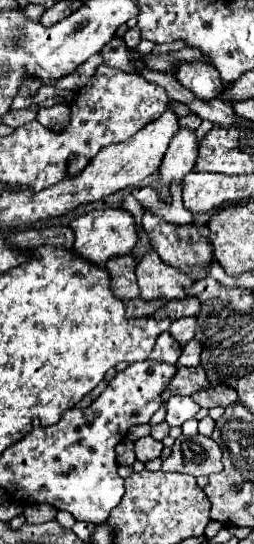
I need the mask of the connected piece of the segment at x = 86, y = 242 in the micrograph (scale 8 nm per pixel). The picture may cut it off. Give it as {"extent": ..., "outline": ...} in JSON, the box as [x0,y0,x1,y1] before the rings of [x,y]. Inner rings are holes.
{"extent":[70,208,138,266],"outline":[[[114,208],[94,210],[94,212],[88,212],[88,214],[80,216],[80,218],[76,218],[70,226],[72,226],[74,234],[76,234],[74,252],[80,258],[84,258],[84,260],[88,260],[92,264],[98,264],[98,266],[106,264],[114,256],[130,254],[136,240],[138,240],[134,218],[126,210],[114,210]]]}

